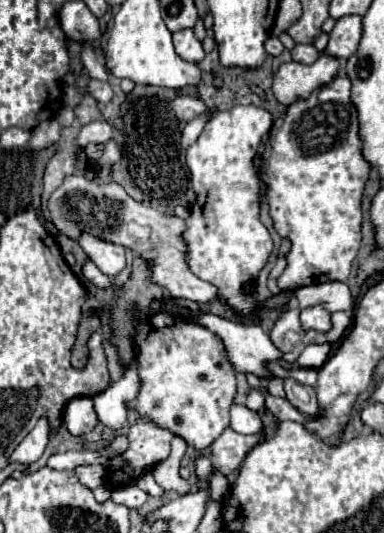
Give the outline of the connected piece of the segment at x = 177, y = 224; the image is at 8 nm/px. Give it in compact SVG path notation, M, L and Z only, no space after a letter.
M68 175L64 183L50 195L48 211L58 233L72 241L78 241L78 237L86 231L98 239L122 245L138 253L150 269L152 283L164 287L170 297L182 297L196 303L208 303L216 299L214 287L192 275L192 271L186 267L186 261L182 259L186 247L182 247L182 239L178 239L178 235L186 229L184 219L152 207L144 207L142 203L134 201L122 185L114 181L96 183L84 175Z

